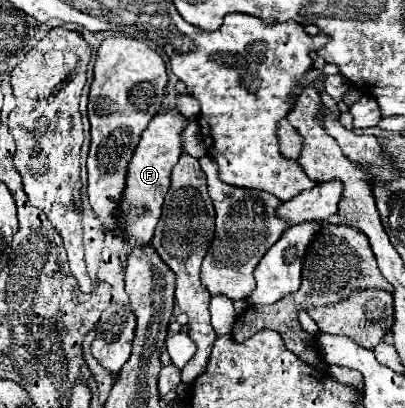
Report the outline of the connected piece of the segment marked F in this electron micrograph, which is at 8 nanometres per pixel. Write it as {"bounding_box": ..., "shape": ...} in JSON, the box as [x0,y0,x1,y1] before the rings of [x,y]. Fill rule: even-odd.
{"bounding_box":[118,109,188,251],"shape":[[[176,109],[156,113],[156,117],[152,117],[148,127],[144,129],[140,143],[136,145],[136,153],[132,155],[132,161],[128,163],[124,201],[120,203],[118,231],[124,235],[130,251],[136,247],[148,247],[154,237],[154,227],[162,213],[164,195],[170,187],[170,171],[176,165],[178,157],[184,153],[182,131],[184,131],[186,123],[188,123],[186,117],[182,117]]]}

